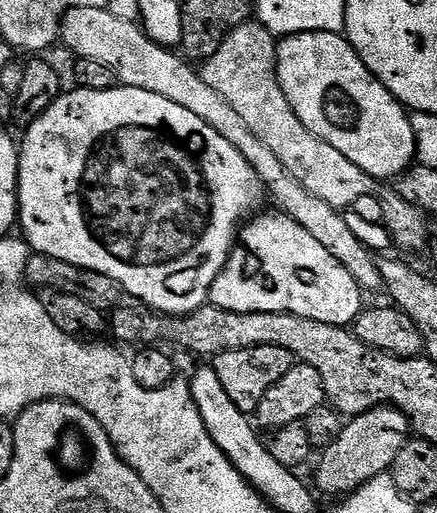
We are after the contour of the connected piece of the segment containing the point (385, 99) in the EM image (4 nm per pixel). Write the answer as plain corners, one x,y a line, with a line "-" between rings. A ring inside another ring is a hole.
300,32
284,37
277,46
277,77
283,94
287,94
287,102
291,102
291,110
299,114
299,122
303,122
315,138
323,138
323,142
335,146
339,154
355,162
355,166
372,176
374,181
392,181
414,163
417,139
410,113
393,97
391,90
387,90
387,86
383,86
371,70
367,70
344,35
336,32

